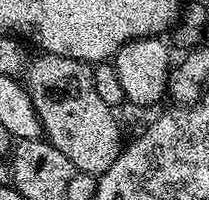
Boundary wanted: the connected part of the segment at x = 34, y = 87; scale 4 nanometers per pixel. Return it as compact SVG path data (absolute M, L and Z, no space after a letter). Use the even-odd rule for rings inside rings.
M37 53L28 63L28 95L38 112L43 137L70 160L81 175L99 176L114 164L122 149L120 126L113 107L107 106L94 92L93 67L77 58Z

